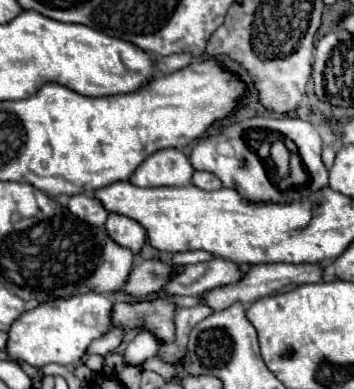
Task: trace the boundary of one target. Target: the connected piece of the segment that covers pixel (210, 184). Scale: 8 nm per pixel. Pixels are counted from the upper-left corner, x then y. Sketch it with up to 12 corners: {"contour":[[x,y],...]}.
{"contour":[[195,172],[193,184],[217,190],[221,180],[211,172]]}

